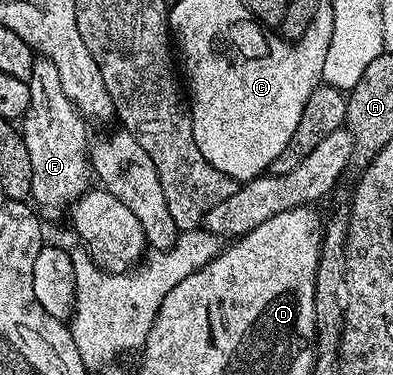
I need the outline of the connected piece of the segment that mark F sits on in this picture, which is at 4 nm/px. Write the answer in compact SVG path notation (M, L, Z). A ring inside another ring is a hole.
M34 57L31 76L27 81L31 104L19 129L27 144L27 152L31 155L31 202L40 217L48 220L59 217L64 210L66 213L90 189L91 133L87 119L77 111L75 104L71 104L71 100L67 100L67 92L63 92L63 83L59 80L59 71L49 58Z

